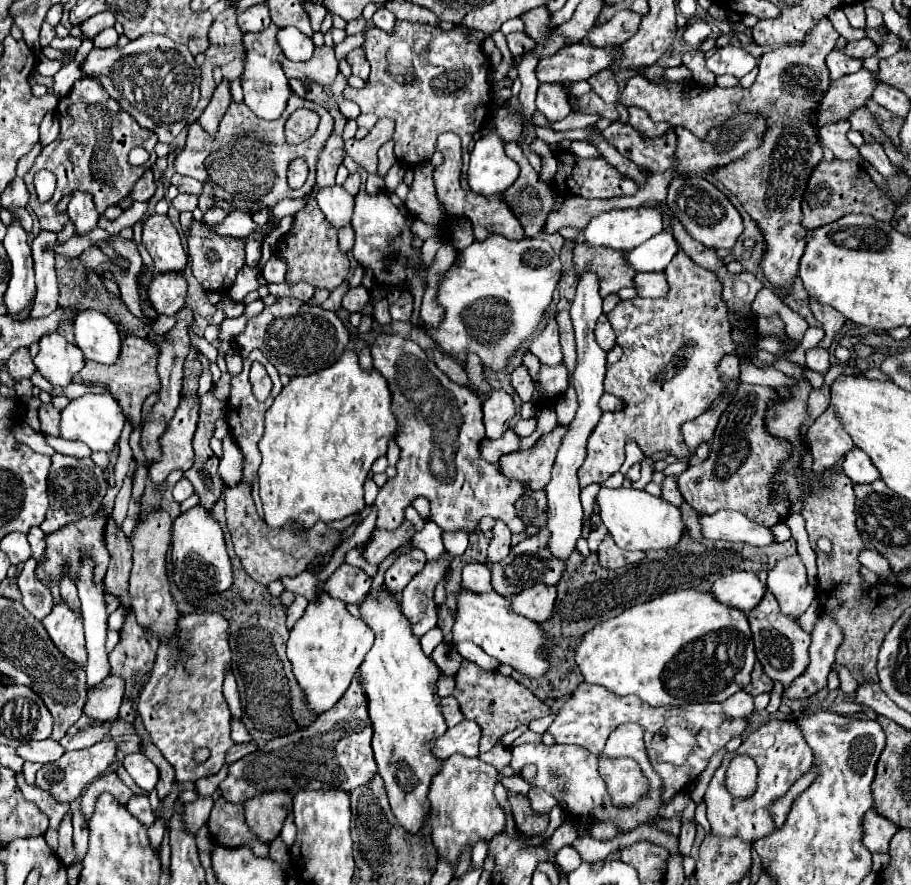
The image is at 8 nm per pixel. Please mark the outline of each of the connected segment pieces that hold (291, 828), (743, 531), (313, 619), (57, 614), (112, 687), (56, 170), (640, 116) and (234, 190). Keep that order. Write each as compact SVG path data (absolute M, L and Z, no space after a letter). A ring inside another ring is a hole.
M291 813L291 815L285 819L285 823L283 823L281 839L285 841L285 845L287 845L287 847L291 847L291 845L293 845L293 841L295 841L295 823L293 823L293 813Z
M725 509L713 515L701 515L701 531L707 539L723 539L723 541L739 541L755 547L765 547L775 541L771 529L761 527L755 521L749 521L745 515Z
M323 593L319 603L309 603L305 615L289 633L287 659L291 661L293 675L305 693L305 707L313 715L329 711L343 697L371 645L373 631L365 625L365 621L349 615L343 601L329 599Z
M63 599L53 607L53 611L41 621L57 649L73 659L75 663L85 663L85 637L81 613L71 609Z
M109 675L101 685L93 687L93 691L87 693L87 703L83 711L93 721L109 721L119 713L123 691L125 691L125 681L117 675Z
M97 77L79 79L73 85L73 89L69 91L69 95L65 95L59 101L57 117L61 121L59 137L55 141L51 141L47 147L43 147L43 151L35 159L35 165L25 175L25 183L31 193L29 205L31 205L33 213L37 215L41 229L53 231L53 233L59 233L69 219L65 213L55 211L55 203L63 195L69 195L69 191L75 191L75 189L89 191L95 197L97 211L105 213L105 209L109 205L117 205L123 197L127 197L133 191L135 181L145 173L147 167L153 167L155 157L157 157L153 151L153 147L157 143L157 135L153 135L153 131L139 127L133 119L129 121L127 117L121 117L121 113L117 117L109 117L105 113L105 89L101 87ZM133 147L143 147L149 151L151 157L145 165L131 167L127 163L127 155ZM39 169L47 169L57 177L57 189L55 189L51 201L47 201L47 203L41 203L37 199L35 187L33 187L33 175Z
M631 107L627 111L629 111L629 125L649 139L657 139L673 129L669 123L653 123L649 115L645 115L645 111L641 111L639 107Z
M297 95L289 97L283 115L275 121L263 121L257 115L253 115L253 111L245 103L231 101L227 113L223 115L223 119L219 123L217 135L205 133L203 127L197 121L189 125L187 145L181 151L181 155L177 155L177 159L175 159L175 171L179 175L199 179L205 185L203 187L205 193L199 195L199 209L203 213L207 209L215 207L215 199L221 199L221 201L233 205L237 211L243 211L243 213L249 213L249 215L253 215L261 209L267 209L269 211L269 223L273 223L273 207L281 199L299 199L313 187L313 183L315 183L313 181L315 179L315 163L317 163L315 159L317 159L321 147L325 145L327 137L331 135L331 131L333 131L333 117L327 113L327 109L323 109L321 105L315 105L311 101L305 101ZM301 107L309 107L311 111L315 111L319 115L319 125L317 125L317 131L307 141L303 141L299 145L289 145L285 141L283 125L285 125L285 119L295 109L301 109ZM215 153L219 153L225 159L223 167L225 167L225 177L227 177L227 193L225 193L225 189L219 189L211 183L211 175L209 175L207 165L205 165L205 161ZM297 157L303 157L305 161L309 161L309 175L307 175L307 181L301 189L289 189L289 185L287 185L287 167Z

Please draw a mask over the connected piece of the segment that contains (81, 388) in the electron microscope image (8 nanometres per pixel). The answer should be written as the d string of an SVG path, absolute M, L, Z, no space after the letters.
M71 383L71 387L67 387L65 391L53 389L53 395L67 395L67 397L71 397L71 399L83 397L83 395L87 395L87 393L105 393L105 389L103 389L103 387L87 387L87 385L83 385L83 383Z

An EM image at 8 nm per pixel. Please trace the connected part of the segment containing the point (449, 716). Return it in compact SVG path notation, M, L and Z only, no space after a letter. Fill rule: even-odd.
M443 697L441 699L441 707L443 707L443 715L445 715L445 721L447 721L447 727L453 727L453 725L457 725L459 721L465 719L463 713L461 713L461 709L459 709L457 699Z

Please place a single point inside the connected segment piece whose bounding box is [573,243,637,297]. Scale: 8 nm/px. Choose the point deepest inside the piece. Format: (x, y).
(610, 265)

